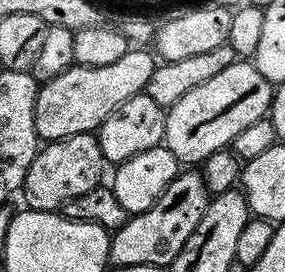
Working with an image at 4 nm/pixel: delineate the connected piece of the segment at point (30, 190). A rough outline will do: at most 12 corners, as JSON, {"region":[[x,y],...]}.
{"region":[[93,132],[48,141],[25,175],[35,212],[57,212],[102,183]]}

